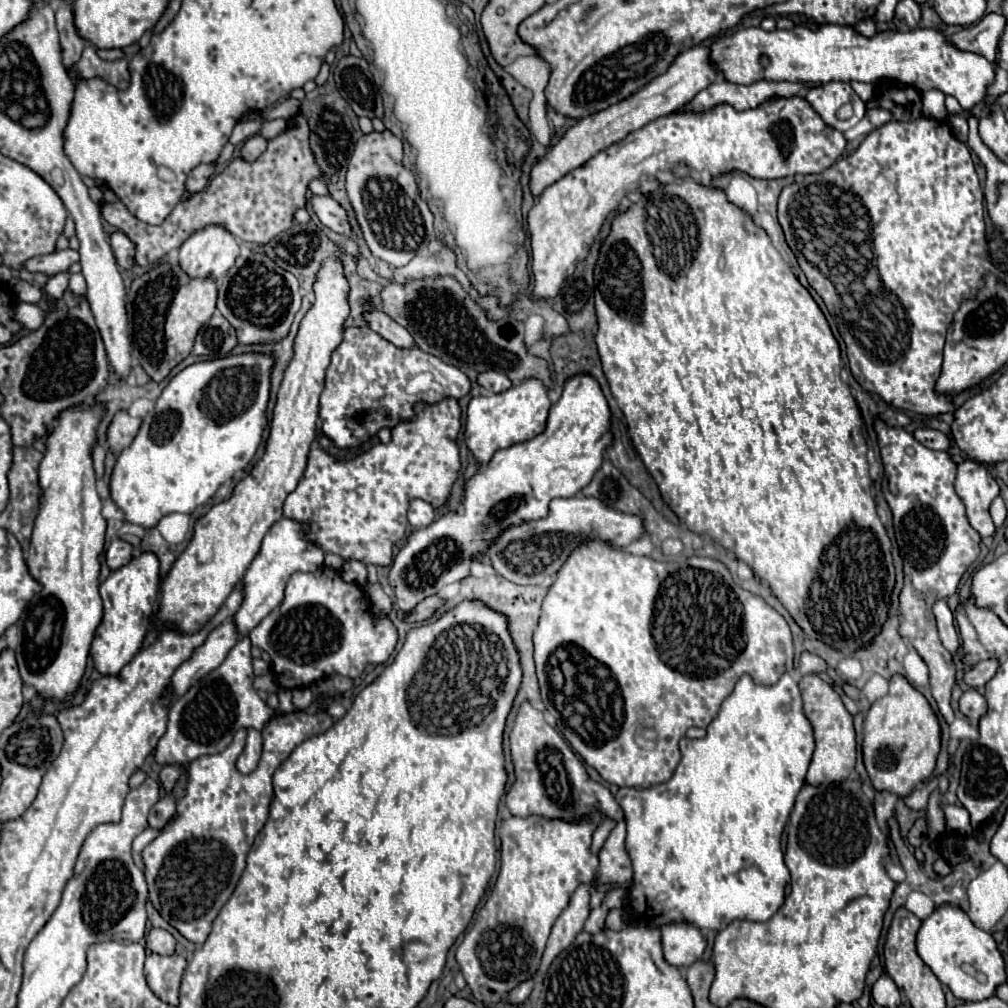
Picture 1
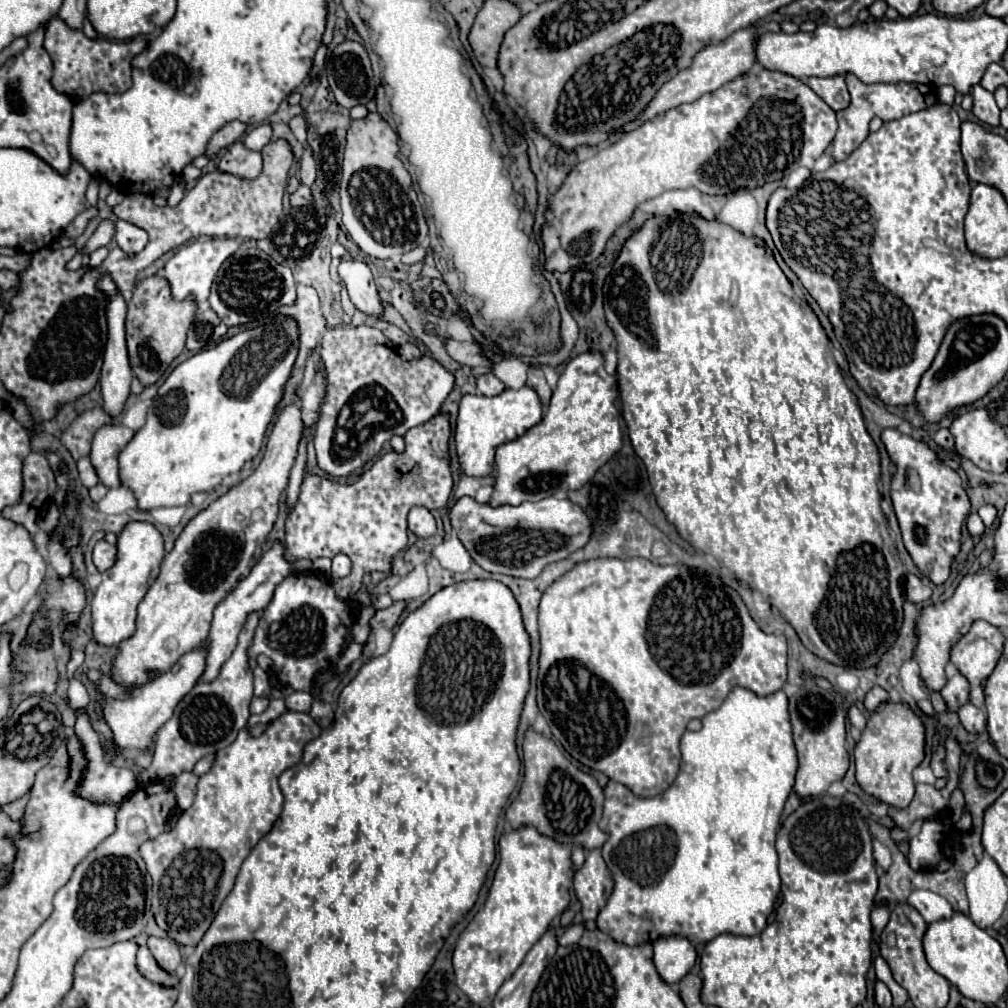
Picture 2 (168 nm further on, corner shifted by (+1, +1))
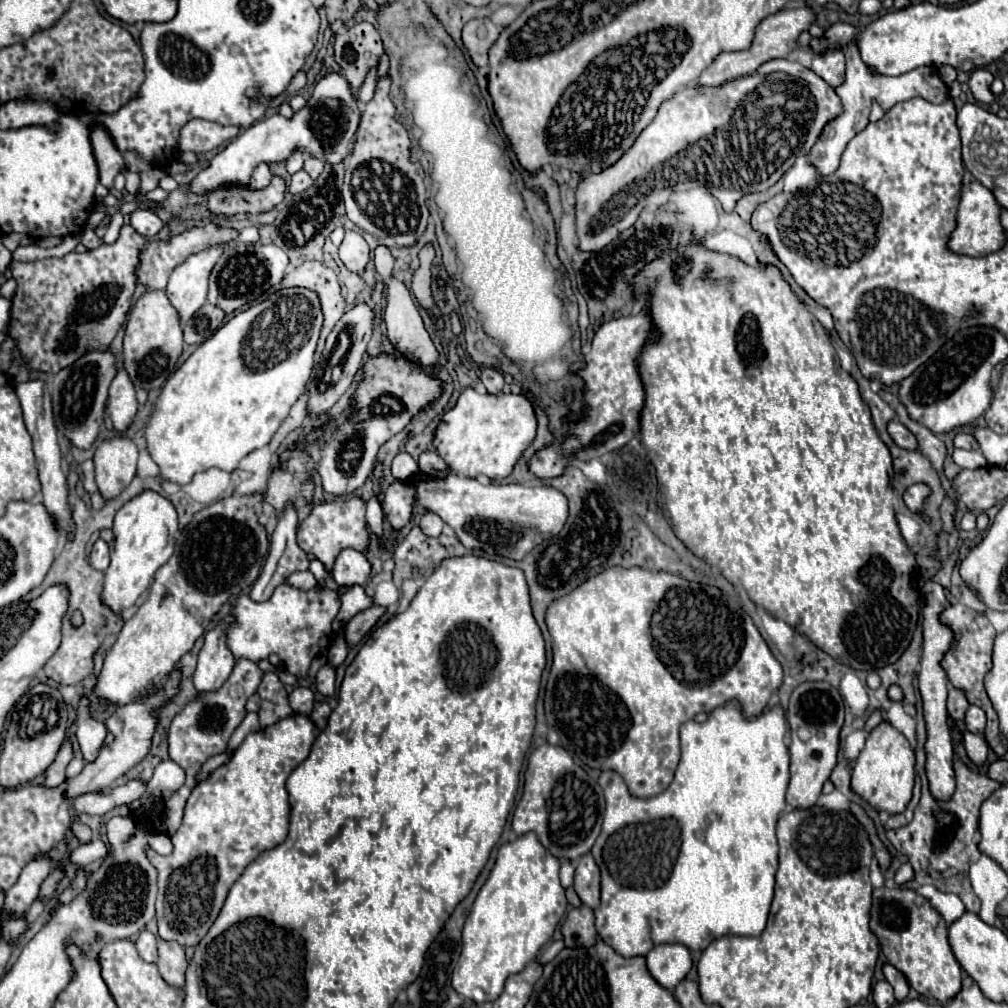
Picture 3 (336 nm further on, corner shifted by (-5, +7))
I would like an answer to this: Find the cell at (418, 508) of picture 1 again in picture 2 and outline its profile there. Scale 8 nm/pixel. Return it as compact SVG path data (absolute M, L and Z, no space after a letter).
M423 506L411 508L411 512L409 512L409 530L415 536L421 536L421 538L433 536L435 534L435 518L433 518L433 514Z

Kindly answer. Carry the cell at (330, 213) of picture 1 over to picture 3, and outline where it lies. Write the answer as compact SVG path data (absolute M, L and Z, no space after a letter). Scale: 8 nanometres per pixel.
M299 170L299 172L295 172L295 174L291 176L289 192L291 192L291 194L301 194L301 192L305 192L311 184L313 184L311 176L309 176L305 170Z

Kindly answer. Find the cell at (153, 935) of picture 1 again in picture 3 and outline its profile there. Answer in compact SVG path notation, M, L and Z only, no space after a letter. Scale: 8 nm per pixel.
M159 940L159 974L161 978L175 988L183 988L185 986L185 970L187 970L187 958L185 958L185 948L175 944L175 942L167 942L167 940Z

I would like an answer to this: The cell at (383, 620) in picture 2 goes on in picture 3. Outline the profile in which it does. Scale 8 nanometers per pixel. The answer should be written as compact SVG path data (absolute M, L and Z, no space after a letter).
M371 606L367 610L361 610L357 616L353 616L347 624L345 624L345 640L347 640L347 646L353 648L355 644L359 644L367 632L375 626L375 622L383 616L385 608L381 606Z

